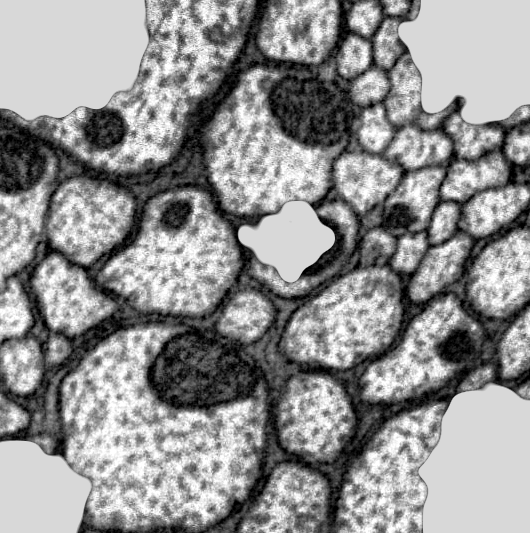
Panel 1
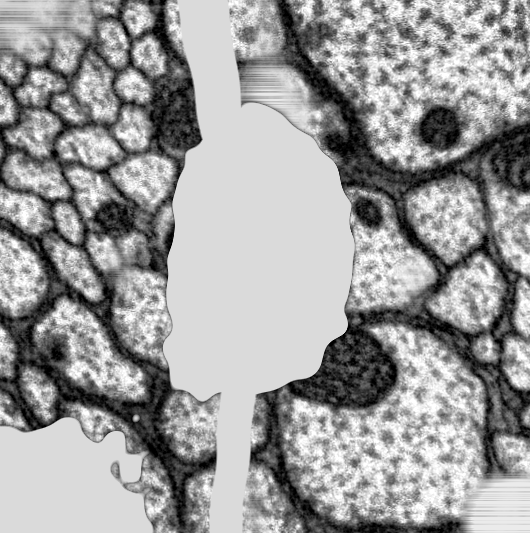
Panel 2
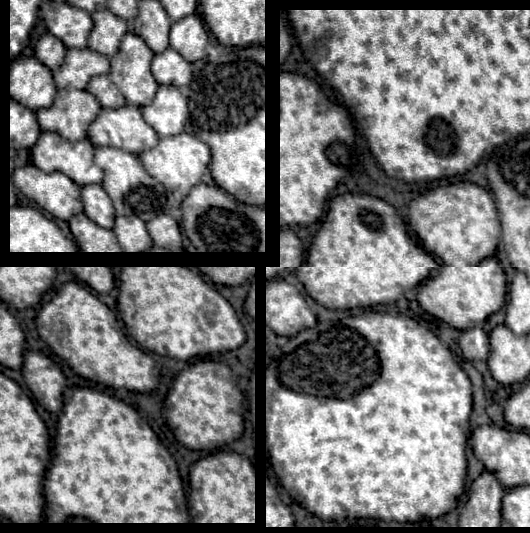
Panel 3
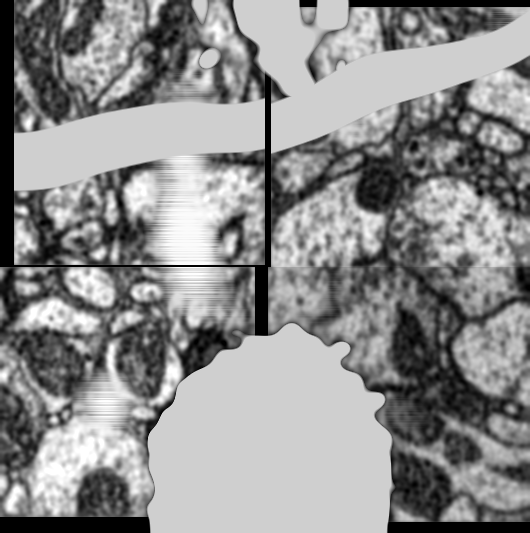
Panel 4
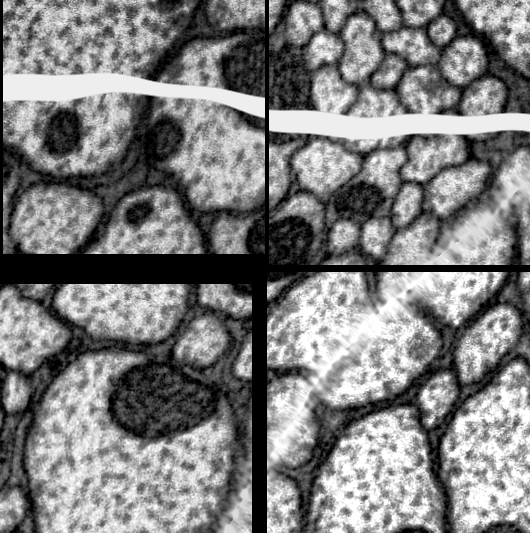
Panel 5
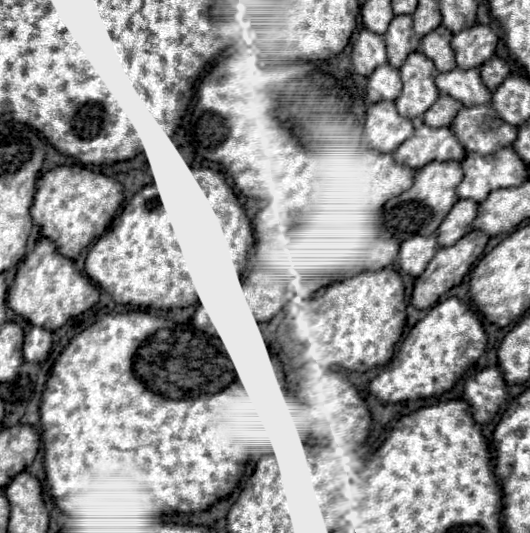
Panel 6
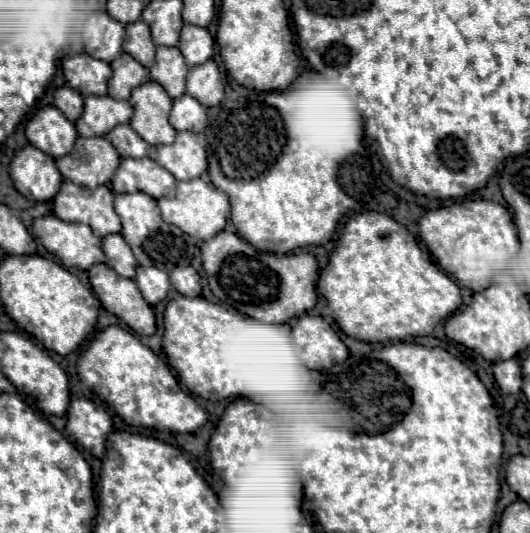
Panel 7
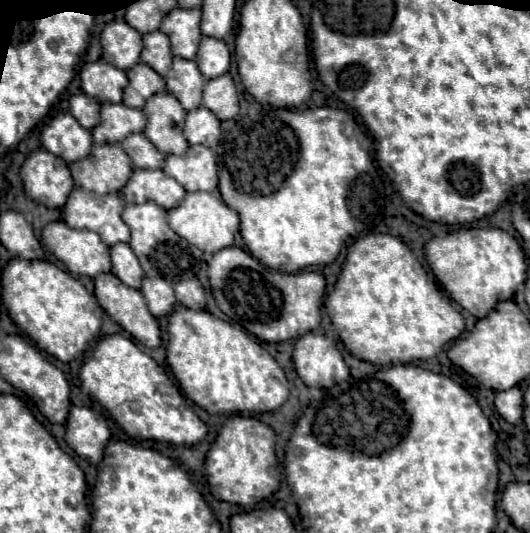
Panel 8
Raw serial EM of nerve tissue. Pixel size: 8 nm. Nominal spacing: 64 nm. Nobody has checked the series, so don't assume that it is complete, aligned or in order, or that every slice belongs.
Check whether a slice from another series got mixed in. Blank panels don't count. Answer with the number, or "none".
4

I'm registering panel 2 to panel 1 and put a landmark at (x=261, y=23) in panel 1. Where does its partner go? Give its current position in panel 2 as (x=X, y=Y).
(x=281, y=22)

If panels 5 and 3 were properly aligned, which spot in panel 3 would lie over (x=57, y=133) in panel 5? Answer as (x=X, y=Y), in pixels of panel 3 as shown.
(x=447, y=135)

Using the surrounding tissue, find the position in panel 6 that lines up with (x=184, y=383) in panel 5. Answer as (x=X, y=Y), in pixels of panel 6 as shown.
(x=206, y=351)

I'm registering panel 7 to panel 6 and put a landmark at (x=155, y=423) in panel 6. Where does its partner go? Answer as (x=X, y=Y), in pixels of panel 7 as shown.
(x=393, y=459)

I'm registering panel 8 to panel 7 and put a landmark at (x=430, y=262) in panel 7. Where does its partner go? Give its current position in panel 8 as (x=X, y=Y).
(x=436, y=288)

